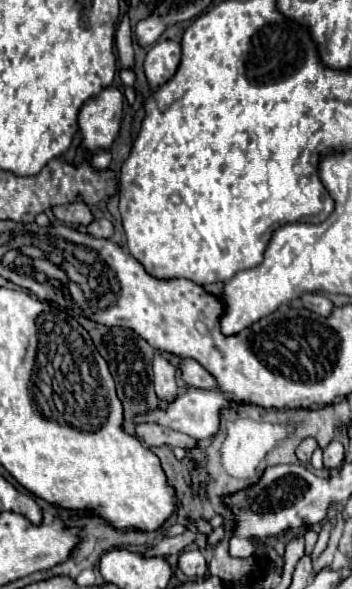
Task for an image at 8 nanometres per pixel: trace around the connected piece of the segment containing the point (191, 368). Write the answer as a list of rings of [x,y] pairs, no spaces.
[[[184,360],[180,370],[182,370],[182,378],[188,386],[204,388],[204,390],[212,390],[216,386],[214,376],[208,370],[204,370],[196,360]]]

